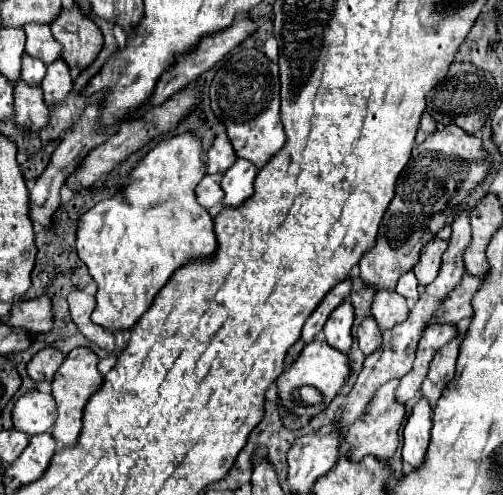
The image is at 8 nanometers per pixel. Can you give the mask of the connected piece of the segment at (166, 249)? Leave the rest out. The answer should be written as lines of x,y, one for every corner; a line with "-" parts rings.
183,133
165,139
151,149
137,167
129,173
129,185
115,197
97,203
87,211
77,229
77,255
89,267
91,277
97,283
97,309
93,321
109,331
131,329
133,323
151,307
155,295
171,279
171,275
189,261
211,259
217,251
217,239
213,231
213,219
207,209
199,205
195,187
203,179
201,141
193,133

